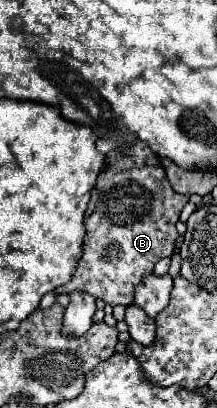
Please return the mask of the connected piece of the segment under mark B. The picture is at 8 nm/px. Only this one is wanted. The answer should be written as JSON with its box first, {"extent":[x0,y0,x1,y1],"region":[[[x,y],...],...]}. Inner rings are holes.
{"extent":[56,143,188,305],"region":[[[134,143],[128,153],[110,153],[110,169],[98,177],[86,209],[86,237],[82,259],[68,285],[56,293],[86,291],[108,305],[132,305],[134,287],[162,257],[174,253],[178,239],[176,223],[188,197],[178,195],[160,165],[158,155],[146,143]]]}

